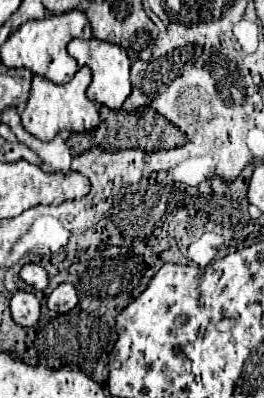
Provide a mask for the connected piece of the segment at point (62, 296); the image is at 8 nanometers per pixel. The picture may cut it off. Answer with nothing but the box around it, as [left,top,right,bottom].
[47,284,79,314]

